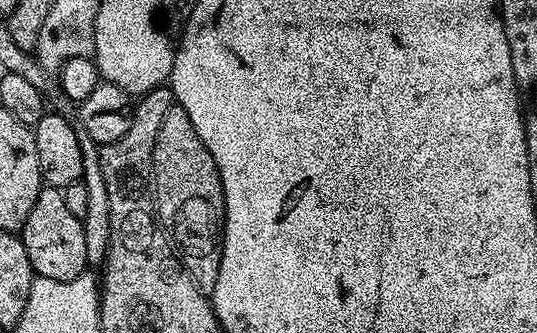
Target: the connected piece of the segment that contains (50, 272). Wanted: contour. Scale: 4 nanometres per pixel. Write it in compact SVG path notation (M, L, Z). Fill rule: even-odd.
M41 187L38 202L34 202L34 210L30 210L30 218L26 218L22 233L26 254L36 275L54 278L54 282L70 282L86 271L89 265L83 226L81 217L70 214L61 189Z

